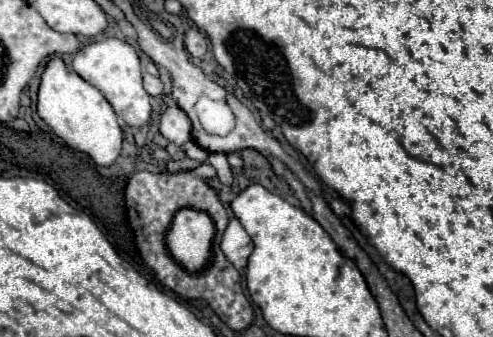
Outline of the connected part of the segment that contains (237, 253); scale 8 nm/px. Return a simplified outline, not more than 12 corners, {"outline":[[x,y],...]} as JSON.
{"outline":[[236,217],[230,219],[222,243],[226,259],[244,269],[254,249]]}

